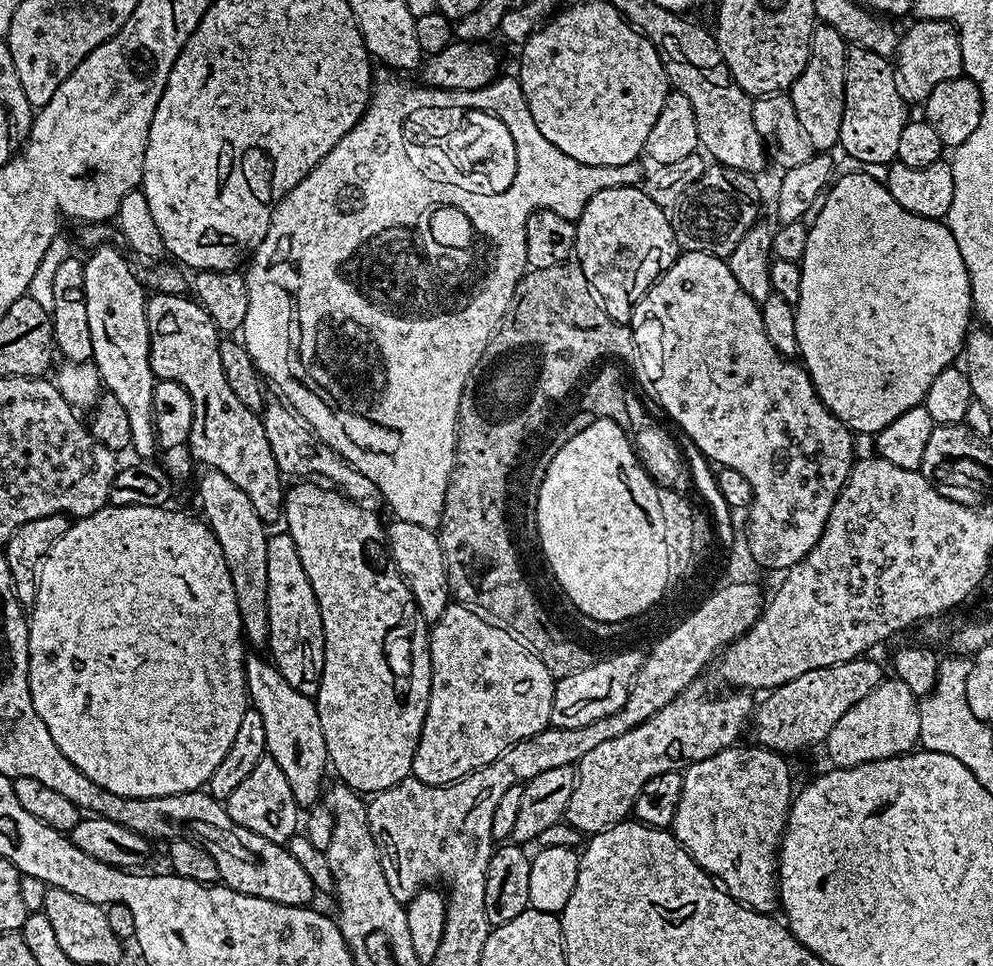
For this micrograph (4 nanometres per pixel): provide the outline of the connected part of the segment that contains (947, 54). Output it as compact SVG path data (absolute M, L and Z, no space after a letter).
M917 19L914 22L897 43L896 69L904 94L911 101L922 102L939 82L963 75L964 63L959 33L949 21Z

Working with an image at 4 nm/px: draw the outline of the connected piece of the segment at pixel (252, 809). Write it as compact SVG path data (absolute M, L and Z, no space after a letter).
M265 754L262 762L254 766L246 782L230 794L226 802L230 818L238 822L238 826L246 826L246 830L254 830L254 834L262 834L262 838L270 838L270 842L287 845L297 835L296 812L298 805L294 794L290 794L290 782L286 782L286 774L282 774L282 766L274 762L274 758Z

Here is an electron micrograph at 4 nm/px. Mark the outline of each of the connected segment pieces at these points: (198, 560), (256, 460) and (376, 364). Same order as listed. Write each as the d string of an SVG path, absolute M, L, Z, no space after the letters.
M105 506L94 514L81 516L69 523L66 534L54 542L40 565L38 594L30 608L28 681L34 710L38 710L38 718L46 722L46 730L50 730L54 746L58 746L58 750L62 750L62 754L70 758L70 762L74 762L74 766L78 766L78 770L86 774L97 789L105 788L109 797L129 796L141 800L203 789L218 762L226 758L226 750L230 750L230 742L234 742L242 714L246 714L250 707L248 677L244 674L246 637L222 546L218 546L218 538L203 519L195 520L184 512L171 512L170 509L168 506Z
M158 292L147 297L146 322L150 336L150 366L157 380L178 382L194 402L194 425L188 443L201 467L225 474L245 491L266 526L283 517L284 482L266 439L263 419L235 397L227 385L218 358L221 337L206 310L195 299L175 292Z
M497 78L488 84L485 88L479 88L473 92L447 92L441 88L429 88L420 86L420 100L416 103L418 106L431 106L431 104L472 104L476 108L488 108L490 112L496 112L496 116L502 118L507 129L513 129L519 133L520 138L515 144L519 147L519 171L516 175L516 184L513 187L503 203L513 208L516 212L499 212L497 208L489 209L487 220L479 227L480 233L493 244L492 252L492 269L487 269L486 275L481 279L480 286L476 290L476 298L472 308L468 308L467 312L463 312L461 317L451 317L446 323L430 324L412 324L407 319L391 319L389 316L380 316L380 311L376 308L369 309L364 304L364 300L359 300L356 292L351 292L345 284L339 284L334 275L334 262L339 262L343 256L350 254L350 246L354 246L358 242L358 238L366 238L366 234L386 227L386 222L391 219L401 217L402 211L399 207L394 206L394 202L404 200L405 196L412 195L415 188L409 188L406 184L407 171L410 168L409 164L404 160L404 150L396 141L391 138L403 132L406 128L405 122L402 120L407 112L400 112L400 116L396 116L396 110L392 110L390 114L390 123L392 126L384 124L384 116L388 116L388 106L384 108L382 114L375 116L372 108L364 112L364 116L352 129L345 134L338 142L338 146L334 146L334 150L330 150L330 154L326 154L326 158L322 158L322 162L318 162L318 166L314 166L314 170L310 170L310 174L306 174L306 178L302 178L302 182L298 182L298 186L294 186L294 190L290 190L288 194L282 197L281 200L272 209L272 221L268 227L266 238L256 248L255 252L251 253L250 263L246 268L246 279L248 282L248 293L250 294L250 310L246 310L246 322L242 329L242 343L250 354L250 358L256 364L256 367L262 370L262 375L269 385L272 384L281 392L286 403L294 409L302 418L306 418L306 422L313 428L317 436L321 440L325 440L328 445L336 451L345 462L357 468L362 474L366 474L366 478L370 478L370 482L376 484L382 495L382 500L385 505L389 504L392 507L392 516L398 520L416 520L418 526L426 526L433 530L439 529L440 519L442 518L442 510L444 509L444 499L446 498L447 480L450 478L452 464L455 461L456 450L456 425L459 418L459 402L463 397L464 388L469 384L470 377L476 371L477 364L480 363L482 354L486 350L486 346L492 340L492 335L496 333L500 323L503 322L505 314L508 312L509 306L512 305L512 292L518 286L518 282L523 278L528 263L526 262L526 234L524 230L524 222L526 216L531 212L535 212L537 208L549 208L554 210L554 214L562 214L562 218L575 222L582 214L582 210L586 210L586 202L590 202L590 198L594 198L594 194L598 194L598 190L610 190L617 186L636 186L641 183L642 172L636 169L632 164L623 164L622 166L590 166L578 162L574 158L570 158L570 154L562 154L562 150L558 150L558 146L554 146L554 142L546 142L546 138L542 135L542 130L538 130L538 126L534 126L530 118L530 106L526 102L526 98L522 94L522 86L519 79L503 80Z

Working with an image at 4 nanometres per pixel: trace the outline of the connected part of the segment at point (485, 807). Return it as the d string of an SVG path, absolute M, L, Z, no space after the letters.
M489 766L455 780L453 784L427 784L415 778L398 782L393 788L375 793L367 801L368 825L374 834L374 842L378 846L378 854L382 862L382 872L386 874L386 882L390 882L390 891L402 905L408 905L420 891L431 889L442 880L448 884L476 884L482 886L486 882L486 870L494 851L492 827L494 826L494 810L498 810L498 802L509 795L512 787L523 786L529 780L538 778L540 768L500 768Z

